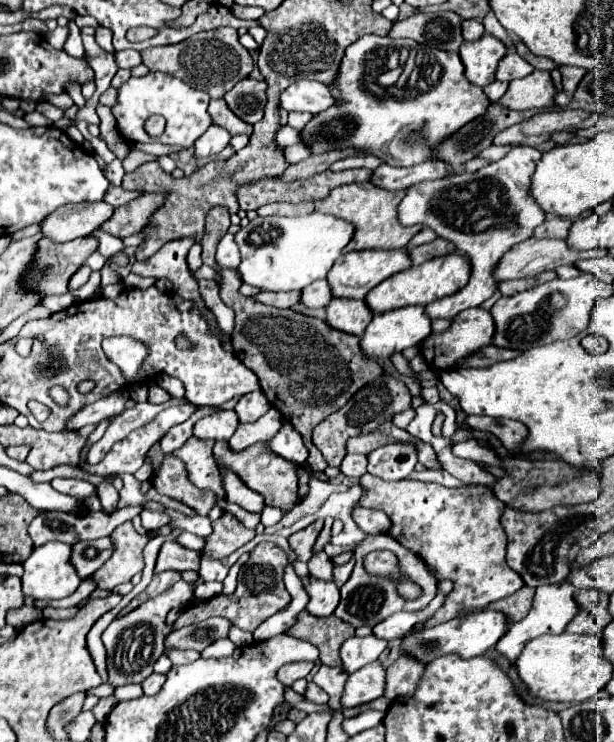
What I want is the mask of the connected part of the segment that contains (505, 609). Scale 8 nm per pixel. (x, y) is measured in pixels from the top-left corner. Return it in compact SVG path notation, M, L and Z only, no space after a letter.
M523 587L515 595L509 595L505 599L495 601L495 603L489 603L485 609L493 609L493 611L503 613L507 617L507 623L513 625L513 623L521 621L523 617L527 617L527 613L531 611L533 595L535 595L533 587Z

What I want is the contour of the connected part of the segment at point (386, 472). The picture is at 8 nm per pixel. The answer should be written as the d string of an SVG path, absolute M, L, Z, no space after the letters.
M393 443L375 449L369 455L367 471L383 481L405 479L417 465L415 445L411 443Z

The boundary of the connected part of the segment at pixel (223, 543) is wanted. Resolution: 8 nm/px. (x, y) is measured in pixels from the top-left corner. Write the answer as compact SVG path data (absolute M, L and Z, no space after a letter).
M223 513L217 521L213 521L213 533L205 537L205 547L199 551L199 555L211 561L223 559L243 547L253 537L253 529L247 529L237 517Z

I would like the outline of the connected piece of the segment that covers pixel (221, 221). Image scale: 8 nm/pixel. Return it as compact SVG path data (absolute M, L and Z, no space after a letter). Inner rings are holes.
M213 207L211 213L207 215L207 227L205 227L205 235L201 239L201 247L203 247L203 263L205 265L211 265L215 269L217 263L215 263L215 249L217 249L217 243L221 241L221 237L227 233L229 229L229 211L225 207Z

